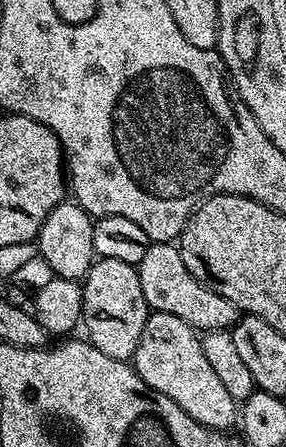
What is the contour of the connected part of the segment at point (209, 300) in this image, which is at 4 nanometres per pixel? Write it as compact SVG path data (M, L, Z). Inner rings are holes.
M151 242L148 252L144 252L144 260L136 267L140 276L140 289L144 291L144 300L155 314L180 316L184 324L188 324L195 332L208 330L231 331L240 321L240 312L232 300L224 300L212 288L200 284L184 268L184 256L180 256L174 242Z

